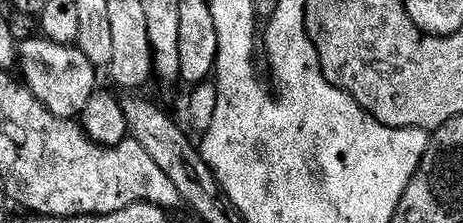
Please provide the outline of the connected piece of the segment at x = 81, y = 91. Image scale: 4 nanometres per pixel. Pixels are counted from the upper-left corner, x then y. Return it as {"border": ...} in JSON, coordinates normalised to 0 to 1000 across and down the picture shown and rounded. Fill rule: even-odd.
{"border":[[[97,166],[80,170],[56,175],[50,193],[45,179],[35,211],[35,283],[41,305],[48,296],[45,350],[54,386],[121,525],[168,534],[181,471],[190,471],[190,435],[199,435],[199,417],[214,386],[214,323],[203,283],[181,256],[168,206],[123,193]]]}

